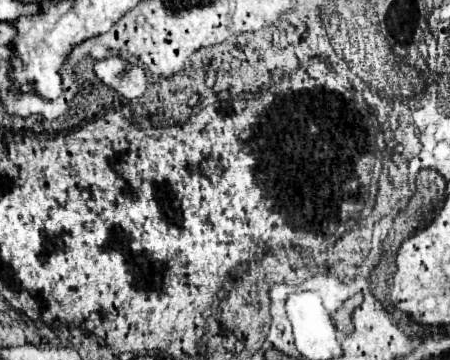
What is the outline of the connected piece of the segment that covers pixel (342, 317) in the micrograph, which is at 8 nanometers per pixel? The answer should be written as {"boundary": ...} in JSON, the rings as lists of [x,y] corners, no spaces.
{"boundary":[[[355,294],[353,298],[345,300],[343,306],[335,312],[333,324],[335,324],[335,328],[337,328],[341,334],[351,334],[351,314],[353,314],[355,306],[359,306],[361,300],[363,300],[363,296],[361,296],[361,294]]]}

